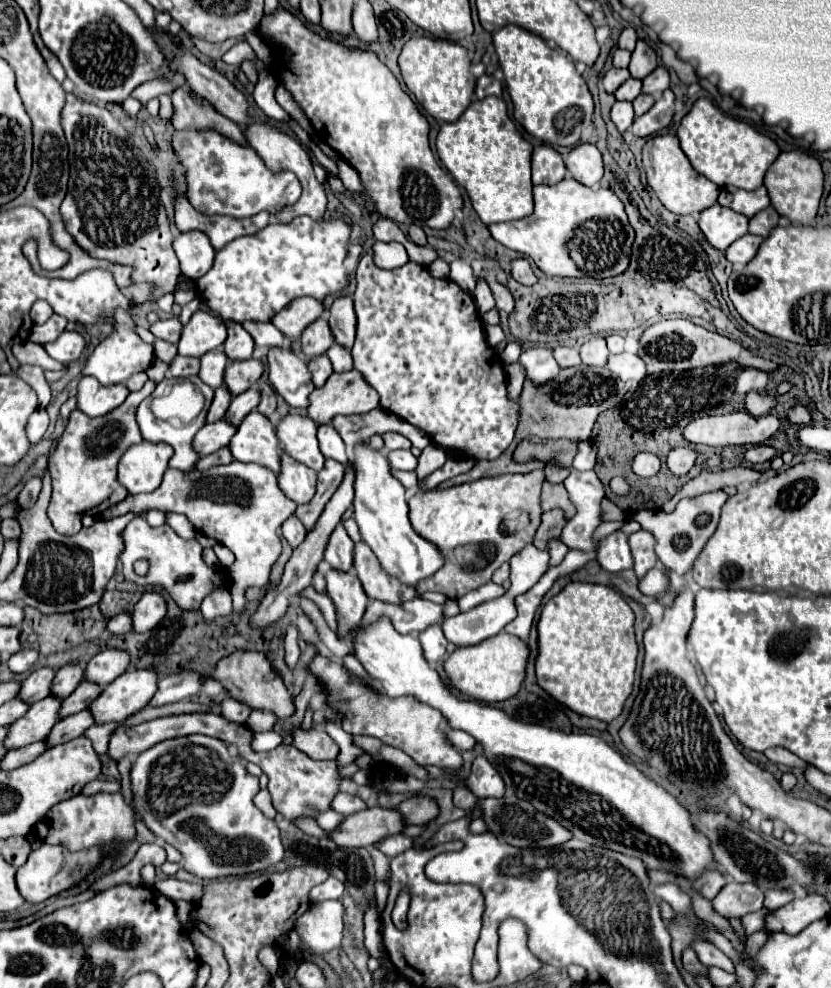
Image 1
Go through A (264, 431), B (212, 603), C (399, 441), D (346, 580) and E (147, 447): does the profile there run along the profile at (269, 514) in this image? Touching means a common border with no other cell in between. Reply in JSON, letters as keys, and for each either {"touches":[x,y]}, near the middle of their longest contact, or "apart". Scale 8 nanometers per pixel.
{"A":{"touches":[257,464]},"B":{"touches":[231,598]},"C":"apart","D":"apart","E":{"touches":[151,491]}}

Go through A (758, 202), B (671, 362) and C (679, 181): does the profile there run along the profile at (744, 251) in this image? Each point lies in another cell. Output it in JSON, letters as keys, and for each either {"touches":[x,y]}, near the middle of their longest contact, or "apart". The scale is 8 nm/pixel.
{"A":"apart","B":"apart","C":"apart"}

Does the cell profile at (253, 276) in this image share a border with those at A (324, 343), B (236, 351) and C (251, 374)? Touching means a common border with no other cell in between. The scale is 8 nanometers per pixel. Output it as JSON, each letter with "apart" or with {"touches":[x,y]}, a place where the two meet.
{"A":"apart","B":{"touches":[235,322]},"C":"apart"}

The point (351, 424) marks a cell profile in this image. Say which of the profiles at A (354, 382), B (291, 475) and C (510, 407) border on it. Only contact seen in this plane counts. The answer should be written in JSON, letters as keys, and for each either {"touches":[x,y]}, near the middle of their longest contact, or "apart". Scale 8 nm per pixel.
{"A":{"touches":[353,414]},"B":"apart","C":{"touches":[390,412]}}

